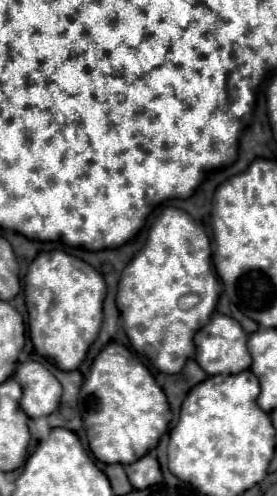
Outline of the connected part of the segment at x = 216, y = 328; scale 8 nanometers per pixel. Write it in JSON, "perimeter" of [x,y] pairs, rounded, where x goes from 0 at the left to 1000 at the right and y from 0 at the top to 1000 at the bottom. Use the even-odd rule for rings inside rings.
{"perimeter":[[[776,631],[747,659],[733,659],[733,667],[704,675],[704,696],[704,728],[747,756],[841,756],[906,740],[906,716],[892,708],[892,671],[841,639]]]}

